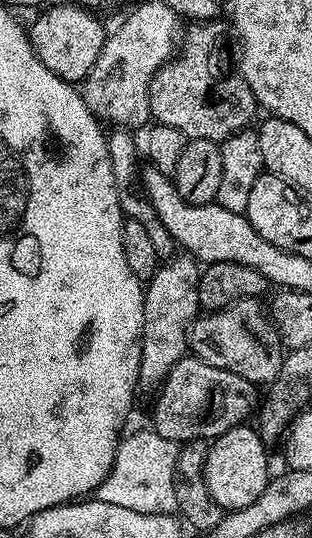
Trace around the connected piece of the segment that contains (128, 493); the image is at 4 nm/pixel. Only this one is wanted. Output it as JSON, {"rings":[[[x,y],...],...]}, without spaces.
{"rings":[[[154,429],[125,434],[116,446],[114,465],[110,473],[96,488],[95,498],[110,505],[122,505],[122,509],[134,509],[134,513],[158,513],[170,515],[177,510],[174,491],[175,461],[181,444],[162,437]]]}

